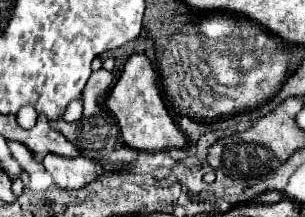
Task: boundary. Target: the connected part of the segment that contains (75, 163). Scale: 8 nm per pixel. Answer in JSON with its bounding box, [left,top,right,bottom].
[44,154,132,188]

